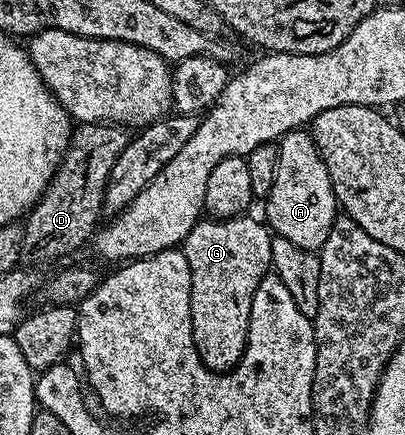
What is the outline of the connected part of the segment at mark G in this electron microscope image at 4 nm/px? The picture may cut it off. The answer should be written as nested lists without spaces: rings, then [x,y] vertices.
[[[250,215],[202,219],[186,235],[183,252],[191,279],[191,331],[199,359],[216,373],[236,367],[245,350],[255,287],[270,272],[274,234]]]

